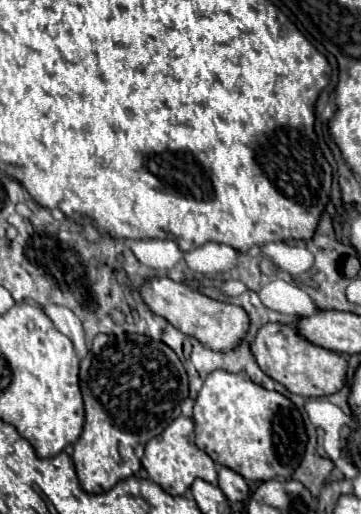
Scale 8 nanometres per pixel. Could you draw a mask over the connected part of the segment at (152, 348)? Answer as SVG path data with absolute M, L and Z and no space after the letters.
M129 333L125 337L115 335L97 335L87 357L81 361L81 393L85 403L85 425L83 433L75 443L73 463L81 487L87 493L105 493L115 481L119 481L119 469L125 459L125 451L145 445L149 439L157 437L175 417L181 415L181 403L189 395L187 373L179 357L163 341L155 341L147 335Z

